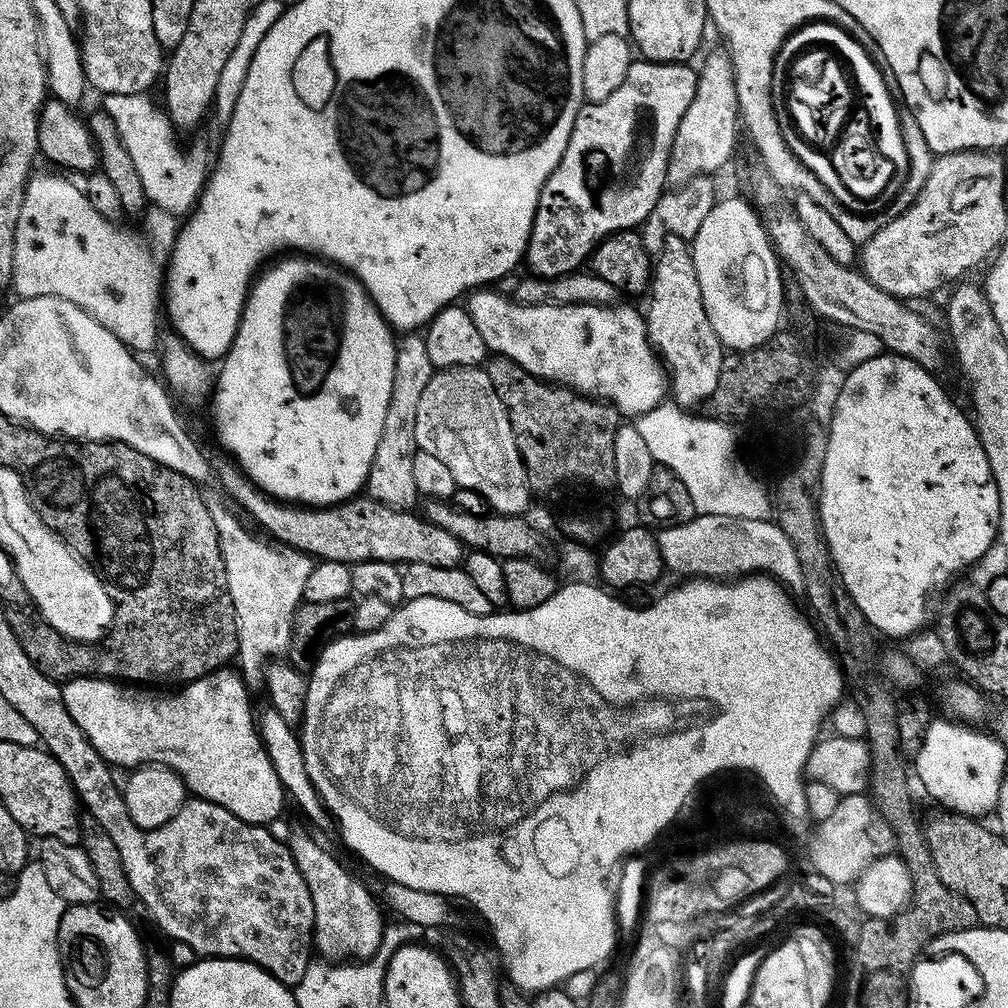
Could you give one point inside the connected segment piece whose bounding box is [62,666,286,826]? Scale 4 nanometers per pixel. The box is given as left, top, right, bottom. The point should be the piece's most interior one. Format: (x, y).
(205, 732)

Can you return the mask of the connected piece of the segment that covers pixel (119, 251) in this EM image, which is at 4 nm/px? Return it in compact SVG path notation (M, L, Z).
M33 175L25 186L21 217L18 218L14 238L11 287L16 290L15 295L20 298L66 298L102 322L102 326L106 326L106 330L110 330L110 334L117 336L133 353L148 352L152 347L153 351L162 336L160 324L156 321L156 306L162 300L161 264L167 263L172 247L176 244L177 217L161 208L152 210L152 213L149 211L143 217L148 240L139 240L130 229L119 228L119 223L98 213L87 200L87 194L79 183L71 184L67 175L56 175L60 176Z

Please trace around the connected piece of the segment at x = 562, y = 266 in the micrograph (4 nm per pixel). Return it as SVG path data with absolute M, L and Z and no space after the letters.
M643 58L633 59L626 78L610 98L597 104L585 103L576 116L558 166L542 186L526 253L531 275L552 279L577 271L589 259L601 240L615 232L627 232L643 225L647 216L657 211L658 198L665 191L667 162L671 143L682 116L694 98L697 69L687 63L659 64Z

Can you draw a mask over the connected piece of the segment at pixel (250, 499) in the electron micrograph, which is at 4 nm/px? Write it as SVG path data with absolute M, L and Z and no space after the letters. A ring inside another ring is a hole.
M223 459L215 461L215 479L220 479L221 486L248 511L247 519L252 519L261 528L261 533L269 532L264 534L274 536L272 538L281 545L297 552L307 552L313 558L342 562L349 566L377 560L397 566L426 562L426 566L461 567L466 555L464 543L454 538L450 530L434 526L434 522L425 520L423 515L415 511L391 508L368 499L364 494L343 500L341 504L329 504L326 508L289 504L257 488L231 459Z

